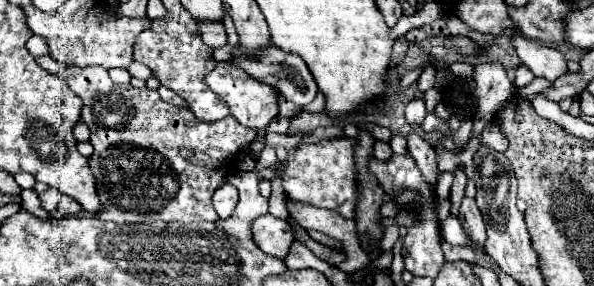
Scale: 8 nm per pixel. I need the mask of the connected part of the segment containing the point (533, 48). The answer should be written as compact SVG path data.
M512 33L512 39L514 39L518 57L522 59L522 63L526 67L530 67L530 71L536 77L556 81L558 77L568 73L566 57L562 55L562 51L558 51L550 45L544 45L540 41L528 41L520 33Z

